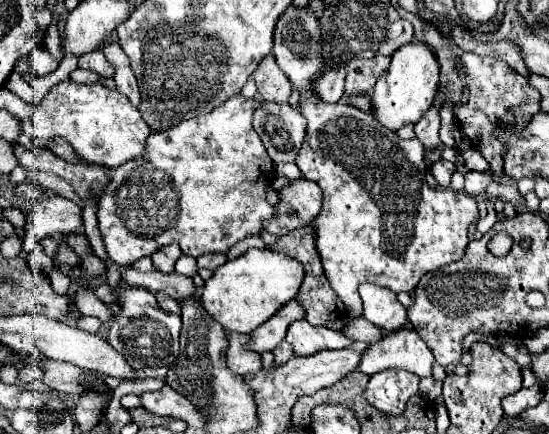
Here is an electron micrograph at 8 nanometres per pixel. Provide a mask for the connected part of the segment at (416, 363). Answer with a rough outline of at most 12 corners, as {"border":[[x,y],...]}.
{"border":[[417,331],[385,335],[357,371],[405,369],[429,377],[433,353]]}

